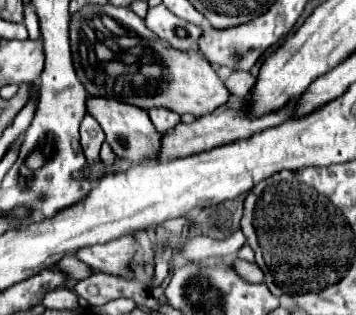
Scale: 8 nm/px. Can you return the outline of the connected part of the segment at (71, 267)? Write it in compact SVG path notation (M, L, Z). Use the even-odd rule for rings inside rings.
M66 255L64 259L60 259L56 263L56 269L64 271L70 275L70 279L88 279L92 275L92 269L90 267L84 267L84 263L80 263L80 259L76 259L76 255Z

